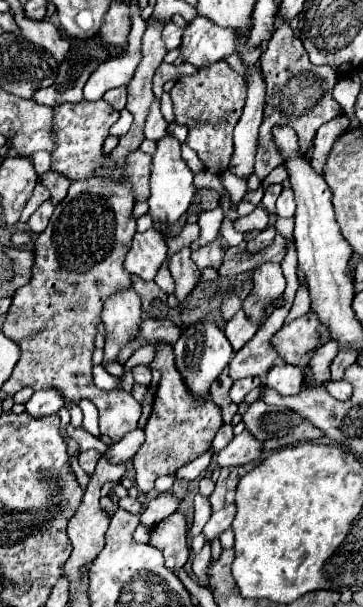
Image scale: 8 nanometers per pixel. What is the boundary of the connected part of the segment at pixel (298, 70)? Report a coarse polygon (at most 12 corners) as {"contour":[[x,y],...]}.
{"contour":[[291,23],[261,53],[267,85],[255,175],[283,165],[275,127],[307,153],[341,115],[339,73],[309,61]]}

